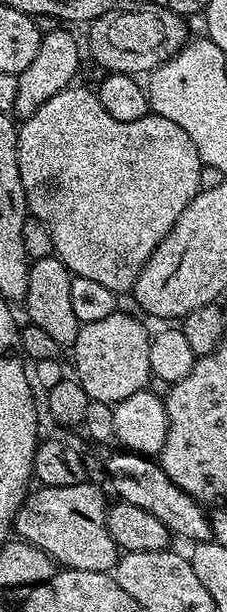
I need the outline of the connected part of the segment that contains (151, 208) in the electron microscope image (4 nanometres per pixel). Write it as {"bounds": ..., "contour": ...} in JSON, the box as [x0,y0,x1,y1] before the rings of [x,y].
{"bounds":[17,85,204,293],"contour":[[[71,85],[65,87],[56,97],[44,101],[32,117],[28,117],[17,128],[18,133],[18,164],[20,165],[20,181],[24,185],[26,194],[26,206],[29,214],[33,218],[44,221],[48,233],[52,233],[52,245],[54,254],[58,256],[59,261],[63,263],[71,276],[89,277],[92,281],[100,281],[100,285],[105,285],[107,289],[112,289],[115,293],[122,291],[129,292],[138,280],[142,267],[152,257],[152,253],[158,247],[158,242],[162,240],[176,225],[180,213],[198,196],[202,183],[202,171],[204,164],[196,145],[192,145],[192,137],[176,125],[176,121],[168,121],[168,117],[160,117],[153,113],[140,117],[140,121],[116,121],[116,117],[111,117],[104,105],[100,105],[97,94],[86,87]]]}

